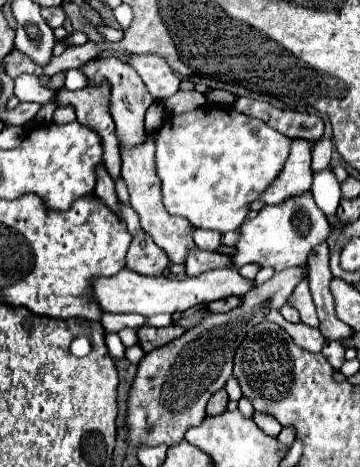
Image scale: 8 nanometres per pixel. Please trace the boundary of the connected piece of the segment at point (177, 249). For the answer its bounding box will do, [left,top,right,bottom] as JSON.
[120,136,194,264]

